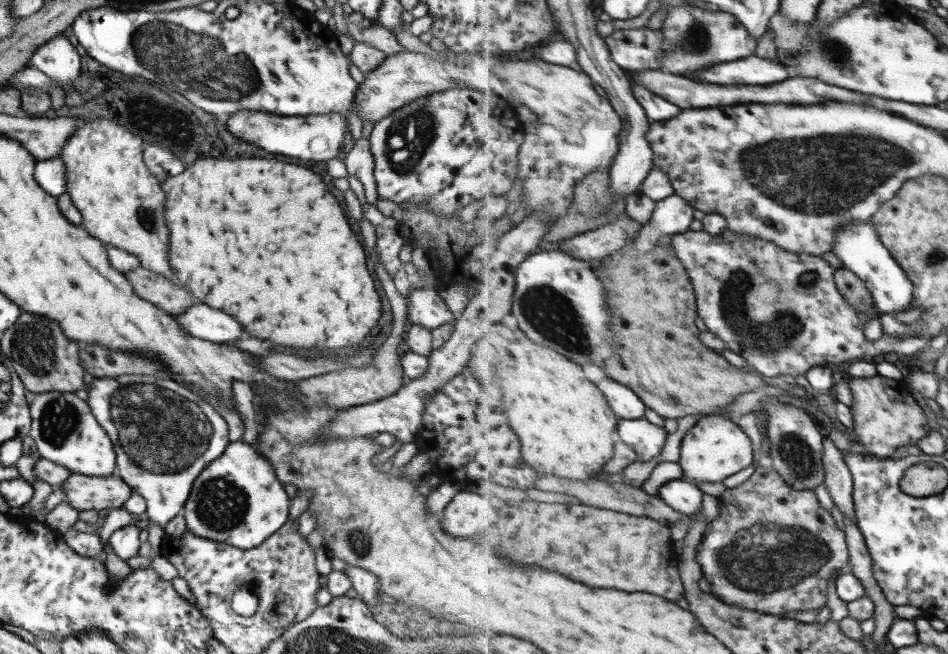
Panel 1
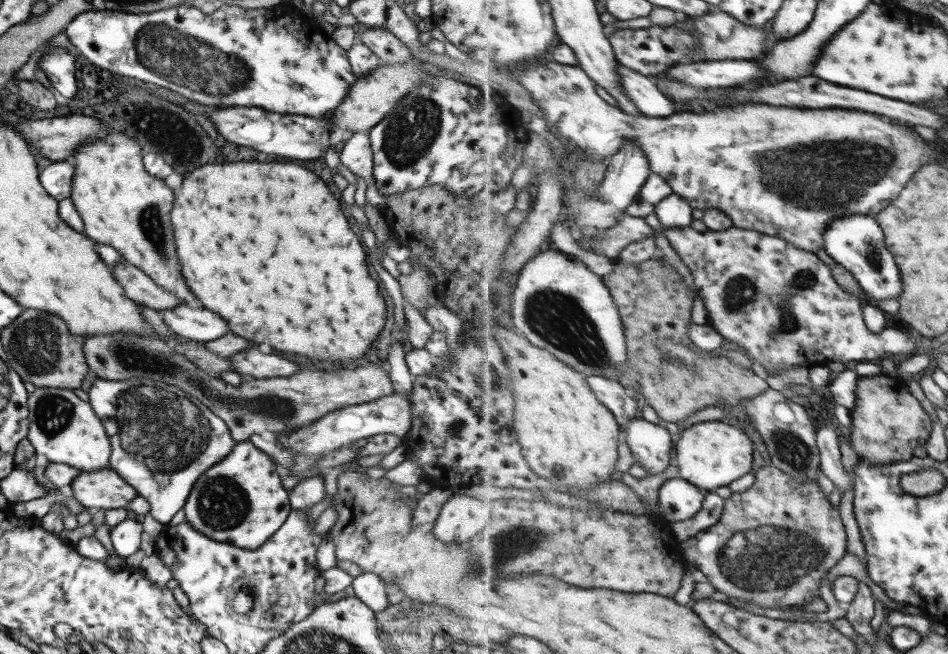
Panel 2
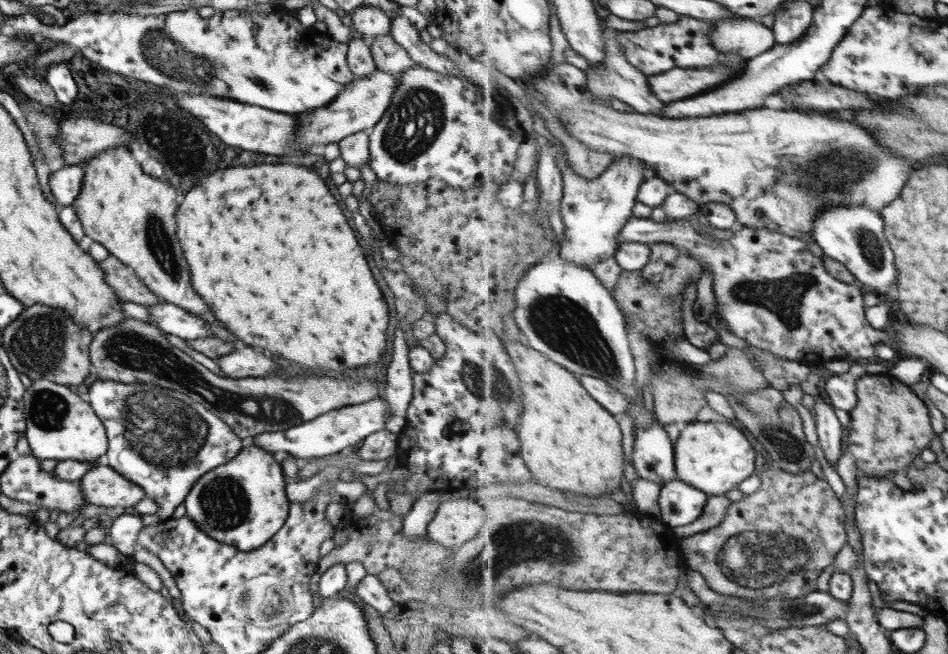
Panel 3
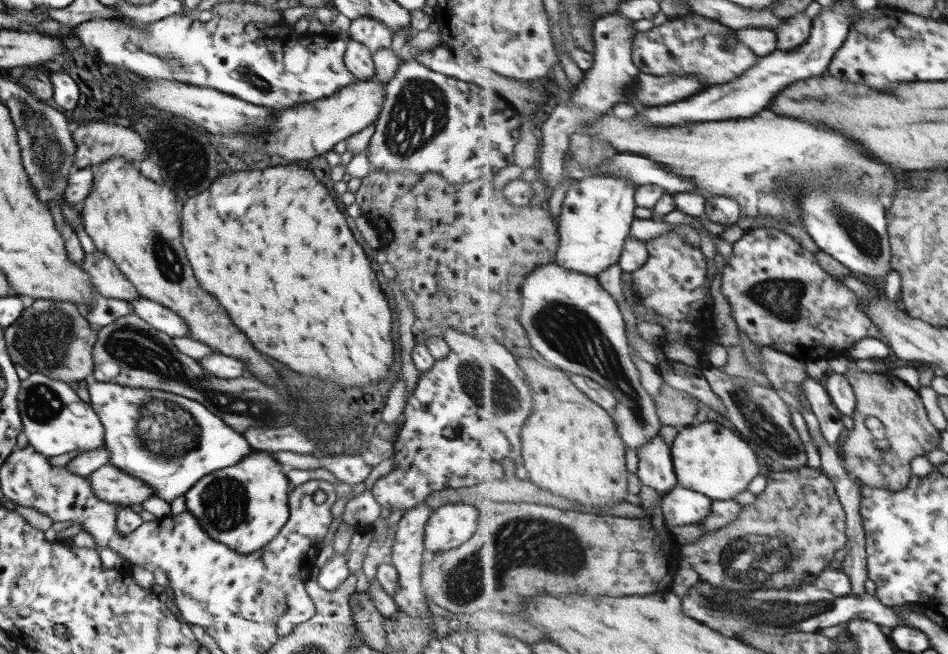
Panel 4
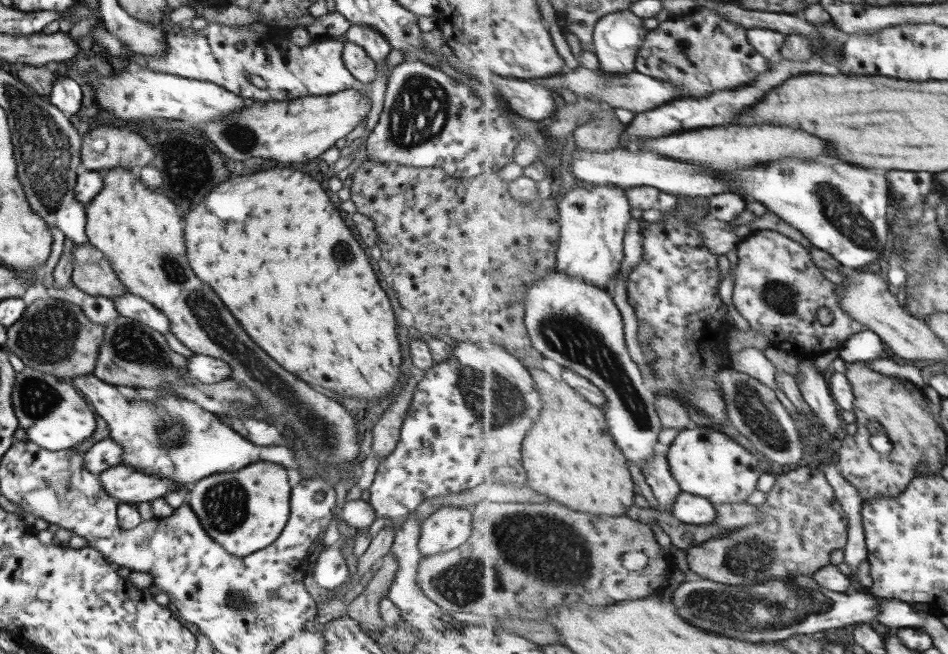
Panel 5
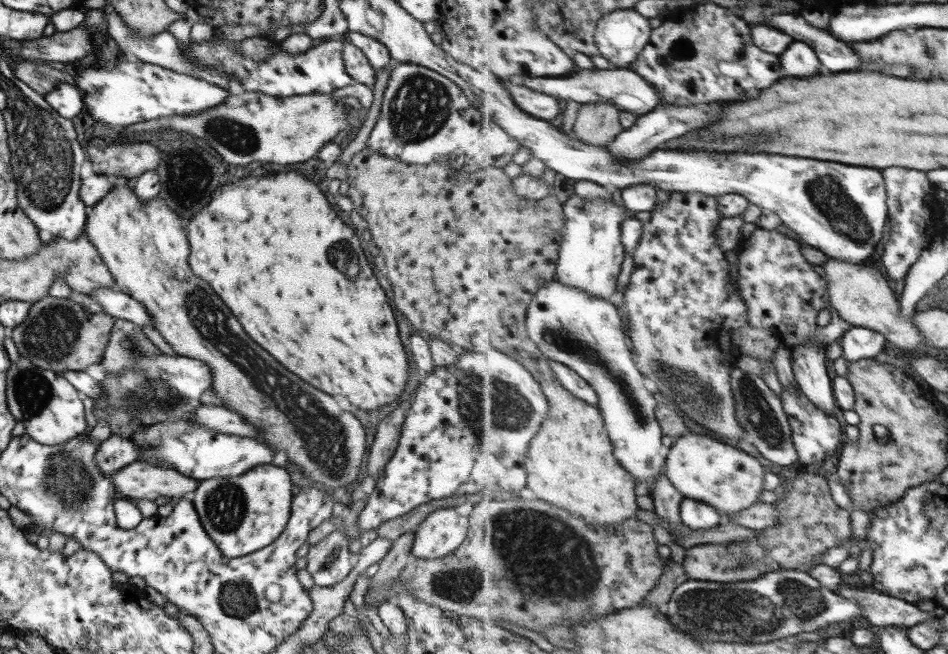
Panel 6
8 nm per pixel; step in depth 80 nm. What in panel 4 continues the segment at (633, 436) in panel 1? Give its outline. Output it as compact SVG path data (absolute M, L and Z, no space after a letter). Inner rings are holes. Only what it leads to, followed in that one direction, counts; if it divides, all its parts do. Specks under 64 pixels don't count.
M655 435L637 453L639 458L637 475L644 485L652 487L663 498L680 484L678 481L671 447Z

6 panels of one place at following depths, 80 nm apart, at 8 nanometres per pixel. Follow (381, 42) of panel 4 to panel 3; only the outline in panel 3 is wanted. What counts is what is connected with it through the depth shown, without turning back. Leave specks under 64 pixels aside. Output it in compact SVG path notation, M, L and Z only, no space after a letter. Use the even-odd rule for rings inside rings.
M356 6L349 15L354 37L361 39L366 45L389 32L390 18L379 7Z

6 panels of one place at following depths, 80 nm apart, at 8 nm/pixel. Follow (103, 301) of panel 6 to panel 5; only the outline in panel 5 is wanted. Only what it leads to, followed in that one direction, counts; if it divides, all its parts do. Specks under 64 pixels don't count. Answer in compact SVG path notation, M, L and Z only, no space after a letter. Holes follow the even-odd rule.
M121 294L111 297L115 310L125 318L136 320L142 325L163 334L168 332L168 320L151 303L134 296L133 294Z

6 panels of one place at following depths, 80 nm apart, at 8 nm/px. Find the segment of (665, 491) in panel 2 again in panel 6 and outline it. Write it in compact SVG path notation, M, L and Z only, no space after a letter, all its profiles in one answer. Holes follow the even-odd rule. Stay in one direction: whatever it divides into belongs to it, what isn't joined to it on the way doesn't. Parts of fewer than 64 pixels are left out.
M684 498L681 503L681 518L693 530L709 530L724 522L722 514L710 504Z

